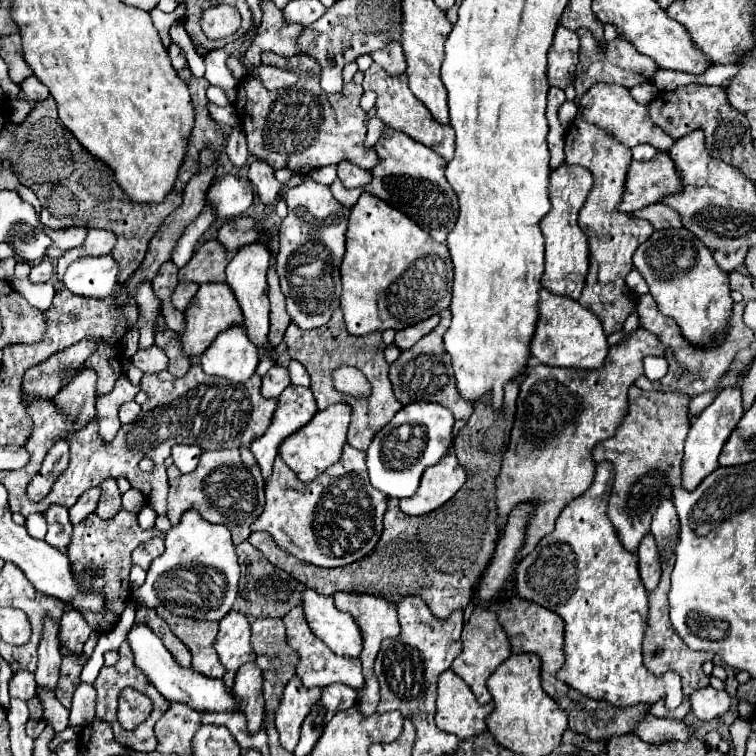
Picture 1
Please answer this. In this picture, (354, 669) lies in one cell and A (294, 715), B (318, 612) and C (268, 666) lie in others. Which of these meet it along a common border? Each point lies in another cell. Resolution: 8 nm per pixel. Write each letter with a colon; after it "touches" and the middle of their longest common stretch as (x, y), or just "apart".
A: touches (304, 685)
B: touches (321, 640)
C: touches (285, 637)

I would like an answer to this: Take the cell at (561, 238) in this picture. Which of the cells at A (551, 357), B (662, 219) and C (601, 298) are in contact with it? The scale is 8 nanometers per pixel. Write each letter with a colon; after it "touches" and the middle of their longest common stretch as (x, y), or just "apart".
A: touches (559, 295)
B: apart
C: touches (579, 224)

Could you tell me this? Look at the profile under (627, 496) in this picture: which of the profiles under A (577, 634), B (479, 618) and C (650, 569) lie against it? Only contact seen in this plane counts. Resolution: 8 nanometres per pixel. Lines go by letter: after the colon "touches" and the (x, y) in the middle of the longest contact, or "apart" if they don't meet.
A: touches (607, 506)
B: apart
C: touches (641, 540)

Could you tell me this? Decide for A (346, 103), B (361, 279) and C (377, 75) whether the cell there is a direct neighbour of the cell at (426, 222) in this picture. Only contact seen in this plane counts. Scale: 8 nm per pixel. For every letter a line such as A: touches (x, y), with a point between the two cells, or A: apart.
A: touches (377, 155)
B: touches (405, 215)
C: touches (419, 143)

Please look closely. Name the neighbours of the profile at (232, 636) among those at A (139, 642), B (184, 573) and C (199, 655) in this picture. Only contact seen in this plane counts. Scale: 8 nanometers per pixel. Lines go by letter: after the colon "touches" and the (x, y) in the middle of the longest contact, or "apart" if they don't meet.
A: touches (225, 685)
B: touches (225, 615)
C: touches (217, 652)

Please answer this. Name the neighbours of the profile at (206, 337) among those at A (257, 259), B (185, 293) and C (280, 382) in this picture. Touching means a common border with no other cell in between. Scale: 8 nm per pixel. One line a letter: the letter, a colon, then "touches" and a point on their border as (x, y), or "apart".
A: touches (237, 300)
B: touches (192, 299)
C: apart

